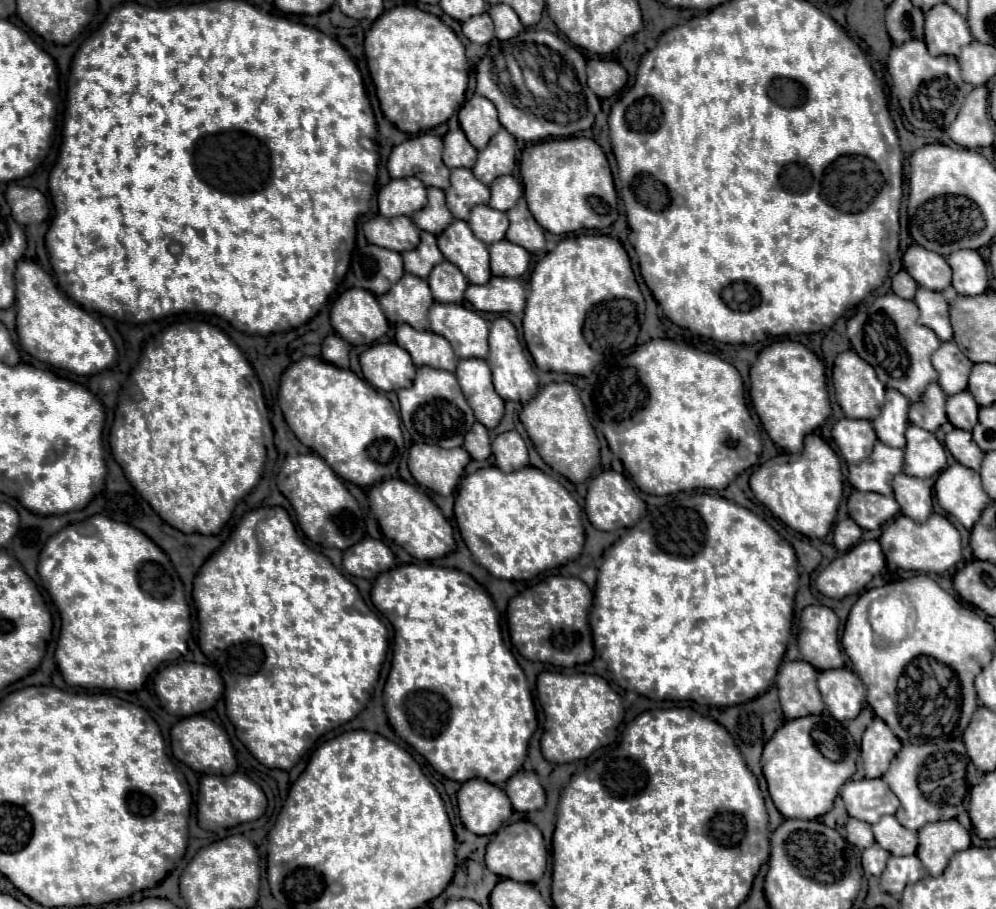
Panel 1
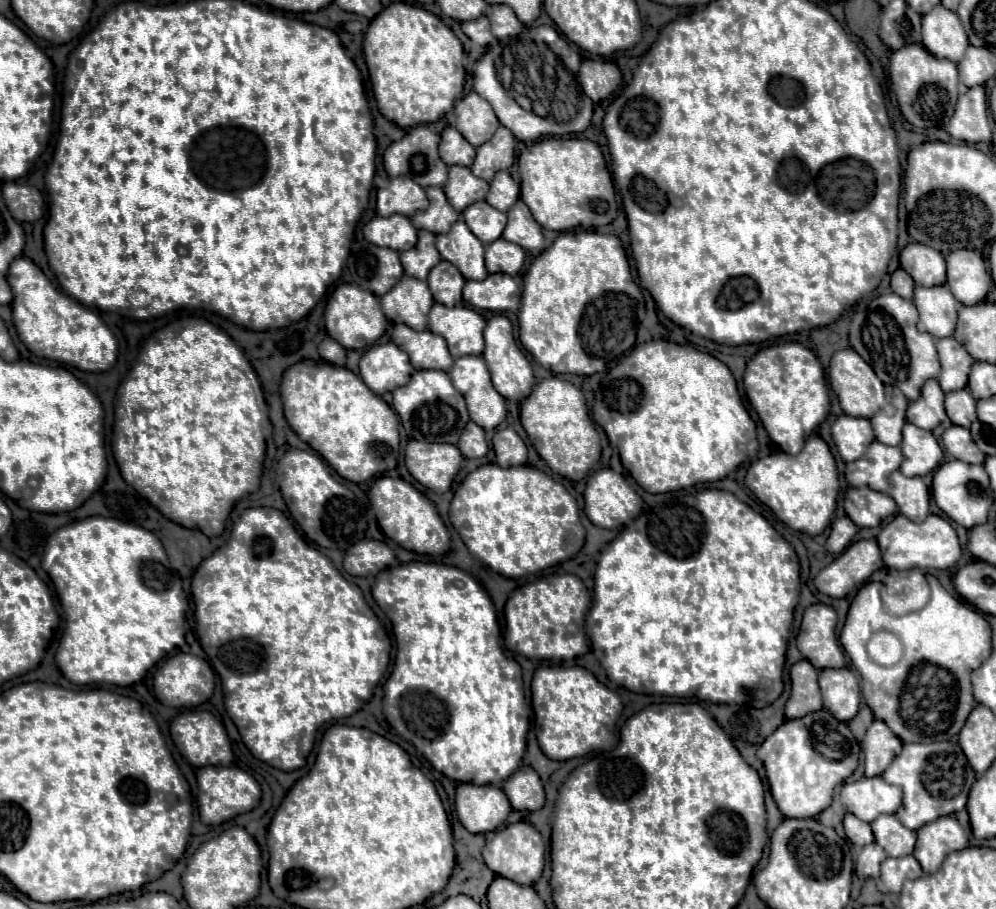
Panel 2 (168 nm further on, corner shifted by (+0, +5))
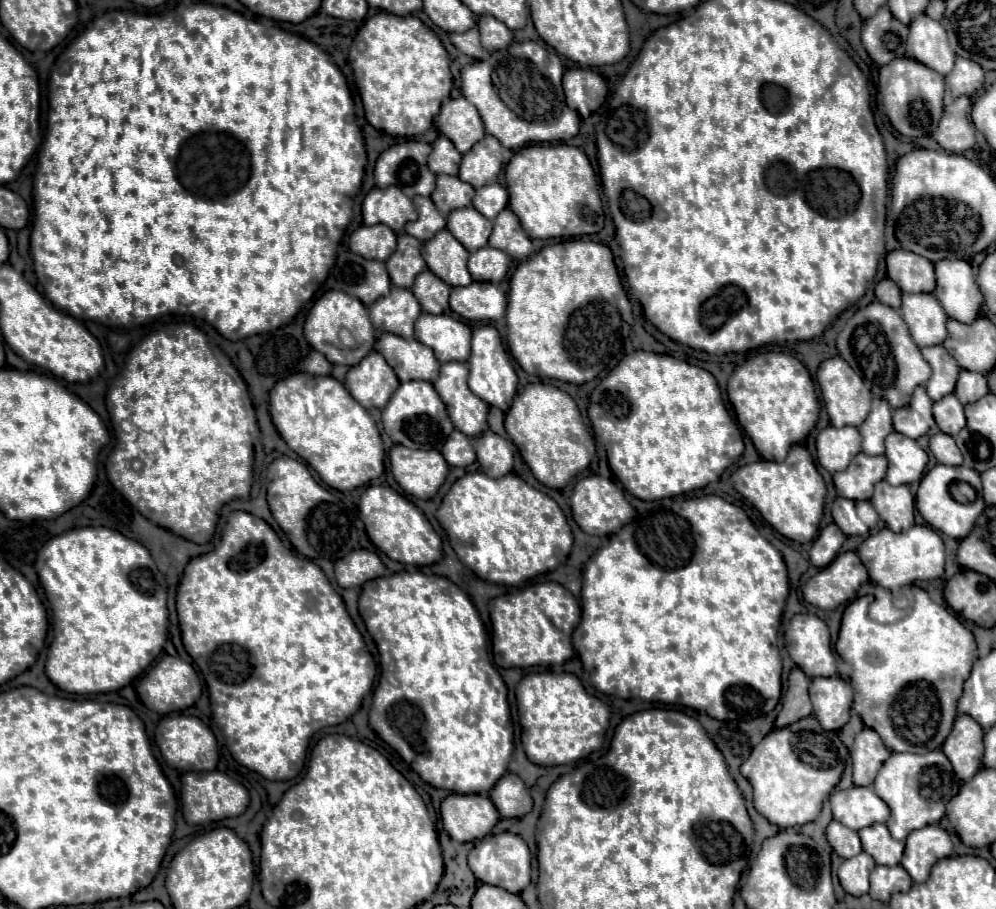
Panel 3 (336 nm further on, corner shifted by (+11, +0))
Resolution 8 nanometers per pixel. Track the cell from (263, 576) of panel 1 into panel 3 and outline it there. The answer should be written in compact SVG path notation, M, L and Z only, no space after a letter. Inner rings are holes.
M233 512L223 530L221 544L213 552L197 556L185 566L185 574L183 574L179 590L177 590L177 614L179 614L183 646L185 646L187 654L195 660L195 664L199 666L199 670L207 682L213 722L225 734L227 748L229 748L231 756L241 766L261 774L267 780L295 778L303 770L309 738L315 734L315 730L319 730L323 726L335 726L335 724L341 724L347 718L351 718L359 710L363 696L371 690L371 682L375 678L375 662L373 662L371 654L365 650L365 642L363 642L361 634L357 632L355 624L351 622L341 596L331 588L323 570L305 558L297 558L289 548L285 548L281 544L281 540L277 538L273 528L265 520L251 516L247 512Z

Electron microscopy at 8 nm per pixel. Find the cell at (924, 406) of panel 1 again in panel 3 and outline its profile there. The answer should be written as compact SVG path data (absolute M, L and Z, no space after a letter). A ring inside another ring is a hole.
M917 386L913 396L911 396L911 402L893 412L893 428L895 428L895 432L907 434L909 438L915 438L915 440L925 436L935 424L931 408L933 408L933 402L927 396L925 388Z

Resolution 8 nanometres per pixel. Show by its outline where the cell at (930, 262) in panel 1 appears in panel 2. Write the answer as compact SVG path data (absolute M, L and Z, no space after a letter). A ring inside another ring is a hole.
M908 243L900 253L900 267L912 275L916 285L944 285L946 261L944 255L926 245Z

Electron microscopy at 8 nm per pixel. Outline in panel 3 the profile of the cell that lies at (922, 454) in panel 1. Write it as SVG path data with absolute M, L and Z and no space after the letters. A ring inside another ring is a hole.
M891 432L885 438L885 456L889 460L887 468L887 482L891 486L911 484L921 480L925 466L927 466L927 452L913 440L899 432Z

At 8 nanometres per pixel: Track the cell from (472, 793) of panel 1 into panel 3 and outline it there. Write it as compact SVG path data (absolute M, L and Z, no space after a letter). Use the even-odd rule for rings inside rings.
M449 794L441 802L441 820L447 834L457 842L485 838L499 822L499 812L487 796Z

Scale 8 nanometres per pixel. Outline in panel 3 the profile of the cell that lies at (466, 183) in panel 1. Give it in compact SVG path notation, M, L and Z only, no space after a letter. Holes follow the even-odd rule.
M439 174L437 176L437 186L435 186L433 194L431 194L431 200L435 202L437 210L447 216L451 210L469 206L473 196L475 196L473 186L467 186L457 176Z

